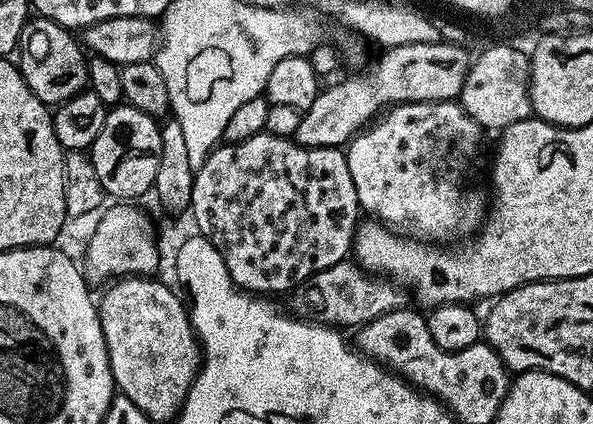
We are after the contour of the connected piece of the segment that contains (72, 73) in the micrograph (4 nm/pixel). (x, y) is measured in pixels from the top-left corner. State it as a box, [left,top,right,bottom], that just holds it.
[18,18,88,106]

